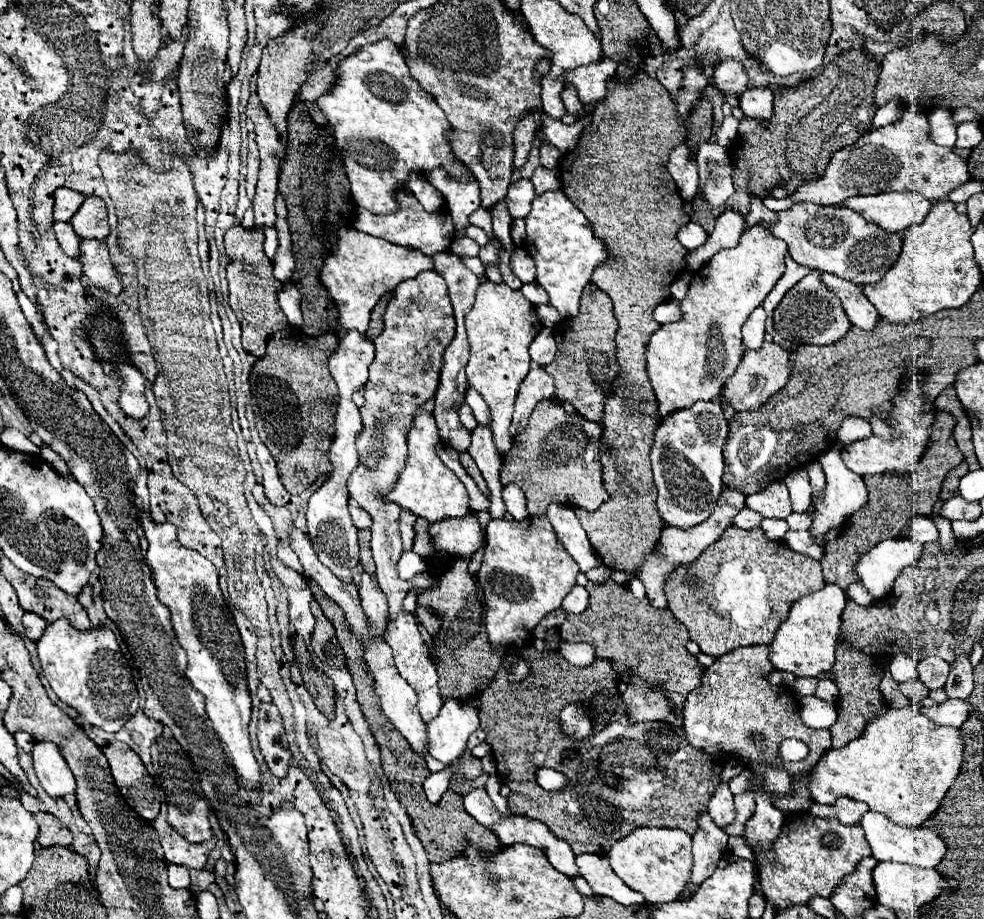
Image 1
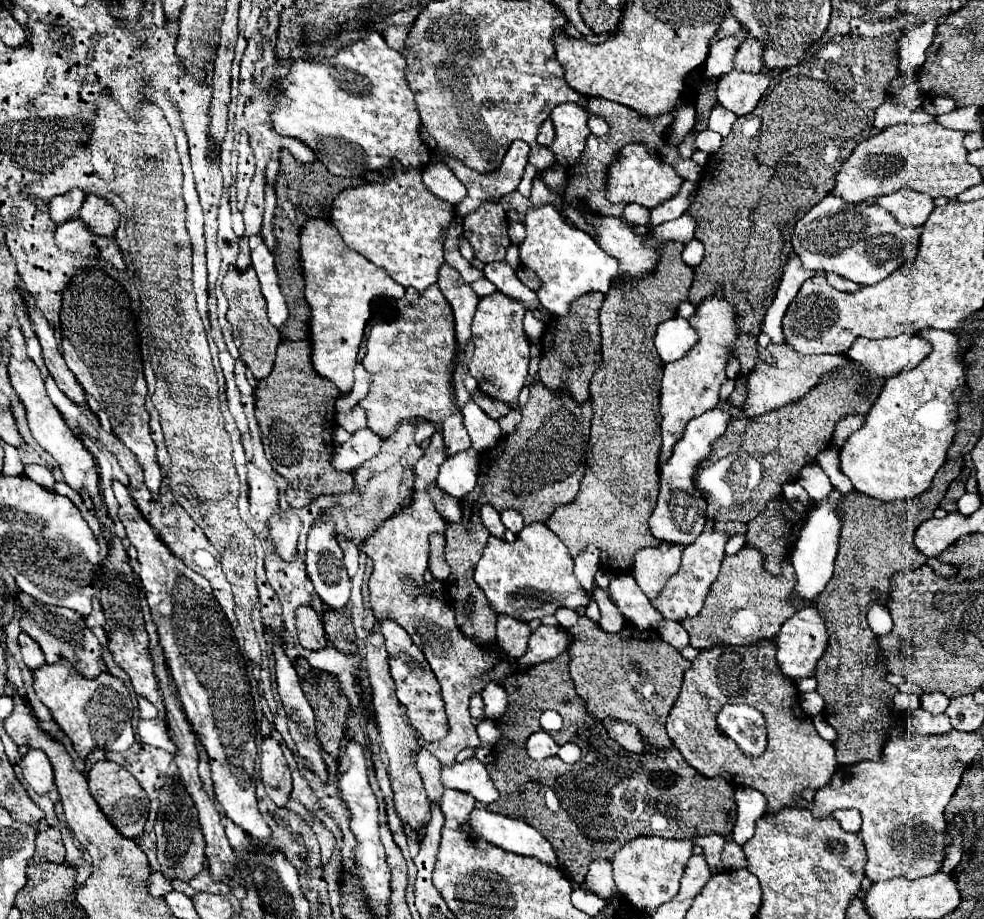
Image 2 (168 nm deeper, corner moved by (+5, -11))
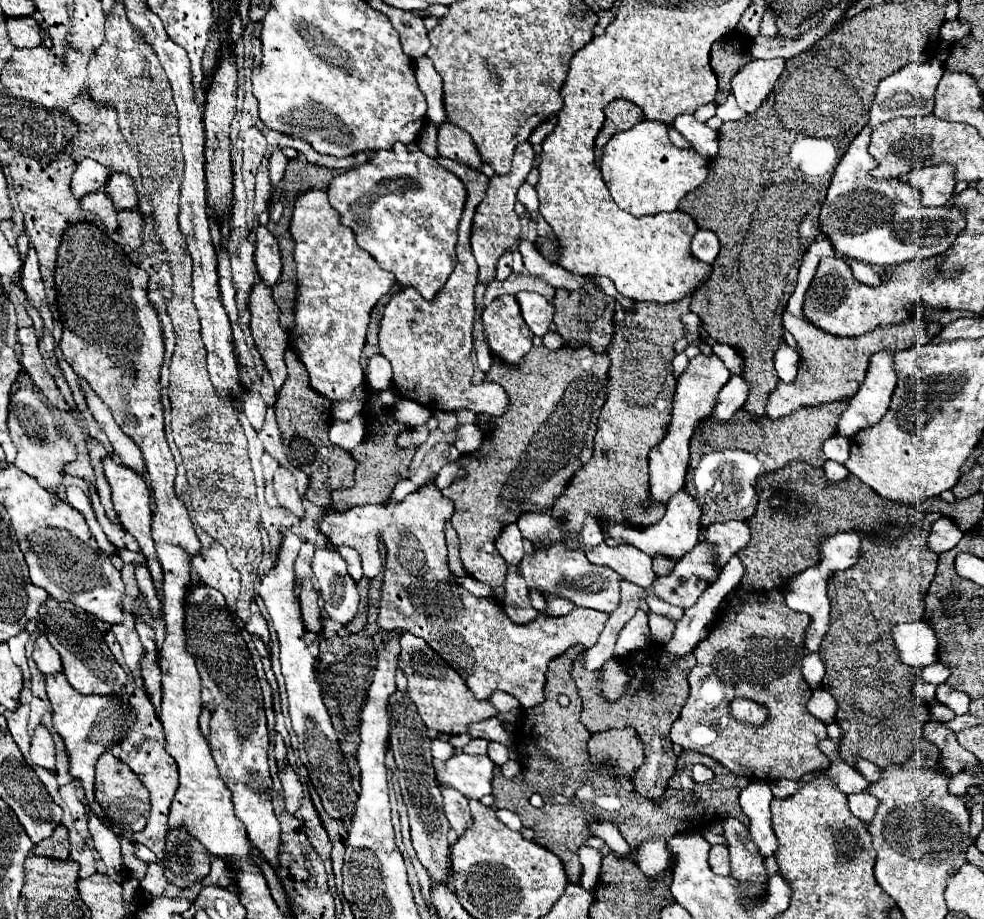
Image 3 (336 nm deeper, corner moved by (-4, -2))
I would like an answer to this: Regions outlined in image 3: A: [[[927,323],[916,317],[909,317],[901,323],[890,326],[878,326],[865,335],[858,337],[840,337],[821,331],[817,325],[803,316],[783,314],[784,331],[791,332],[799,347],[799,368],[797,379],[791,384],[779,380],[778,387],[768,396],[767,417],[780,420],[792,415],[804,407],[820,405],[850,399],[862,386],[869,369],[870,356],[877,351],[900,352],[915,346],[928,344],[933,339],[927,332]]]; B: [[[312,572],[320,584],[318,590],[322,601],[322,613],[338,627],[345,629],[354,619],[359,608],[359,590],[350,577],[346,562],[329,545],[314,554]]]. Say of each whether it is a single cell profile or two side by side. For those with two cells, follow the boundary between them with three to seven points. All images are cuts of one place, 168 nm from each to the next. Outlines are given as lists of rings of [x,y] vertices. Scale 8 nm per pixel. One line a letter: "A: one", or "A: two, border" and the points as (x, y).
A: one
B: one

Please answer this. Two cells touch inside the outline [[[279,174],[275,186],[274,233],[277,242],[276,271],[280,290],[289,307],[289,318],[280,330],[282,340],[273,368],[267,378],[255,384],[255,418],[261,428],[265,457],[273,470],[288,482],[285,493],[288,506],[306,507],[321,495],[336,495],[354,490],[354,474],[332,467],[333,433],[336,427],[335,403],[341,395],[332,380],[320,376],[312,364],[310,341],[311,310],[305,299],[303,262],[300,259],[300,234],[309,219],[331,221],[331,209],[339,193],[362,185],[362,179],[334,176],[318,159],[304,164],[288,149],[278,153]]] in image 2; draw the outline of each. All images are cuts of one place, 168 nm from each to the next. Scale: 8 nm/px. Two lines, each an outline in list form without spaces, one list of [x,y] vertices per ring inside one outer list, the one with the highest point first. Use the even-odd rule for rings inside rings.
[[[288,149],[278,153],[279,174],[275,186],[276,209],[274,233],[277,242],[275,255],[276,271],[280,290],[289,307],[289,318],[285,327],[280,330],[282,339],[286,340],[308,340],[310,339],[311,310],[305,299],[305,280],[303,277],[303,262],[300,259],[300,234],[302,226],[309,219],[331,221],[331,209],[339,193],[362,185],[362,179],[348,179],[347,177],[334,176],[328,172],[327,167],[318,159],[311,163],[304,164],[301,160],[295,159]]]
[[[282,339],[267,378],[255,384],[255,418],[261,428],[265,457],[273,470],[288,482],[288,506],[306,507],[321,495],[354,490],[354,474],[332,467],[335,403],[341,395],[332,380],[320,376],[312,364],[312,341]]]

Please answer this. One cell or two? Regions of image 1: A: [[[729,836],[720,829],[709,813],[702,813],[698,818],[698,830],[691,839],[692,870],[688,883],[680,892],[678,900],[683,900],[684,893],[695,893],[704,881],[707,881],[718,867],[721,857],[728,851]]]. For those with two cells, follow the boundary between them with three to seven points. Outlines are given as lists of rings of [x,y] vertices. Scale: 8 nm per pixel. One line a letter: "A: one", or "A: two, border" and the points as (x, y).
A: one

